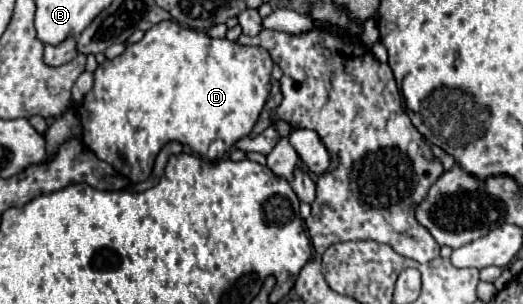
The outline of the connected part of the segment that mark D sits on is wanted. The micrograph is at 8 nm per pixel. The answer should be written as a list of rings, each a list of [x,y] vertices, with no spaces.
[[[175,20],[159,22],[151,30],[147,30],[145,36],[139,42],[129,44],[127,50],[121,56],[117,56],[113,60],[105,60],[103,64],[97,66],[97,70],[95,70],[95,82],[93,82],[91,92],[81,100],[81,104],[77,104],[77,112],[79,112],[81,124],[83,124],[83,142],[85,142],[85,146],[99,160],[111,164],[119,174],[127,176],[131,182],[143,182],[143,180],[147,180],[149,174],[151,174],[155,156],[159,154],[159,150],[167,142],[173,142],[173,140],[189,146],[193,152],[205,156],[209,160],[219,158],[227,148],[231,148],[237,140],[241,140],[243,136],[247,136],[253,130],[253,126],[255,126],[255,122],[259,118],[259,112],[263,110],[263,104],[265,104],[265,100],[269,96],[269,90],[271,90],[271,68],[273,68],[273,60],[271,60],[271,56],[269,56],[269,52],[265,48],[259,48],[259,46],[243,46],[243,44],[231,42],[227,38],[211,38],[207,32],[199,32],[199,30],[181,26]]]

